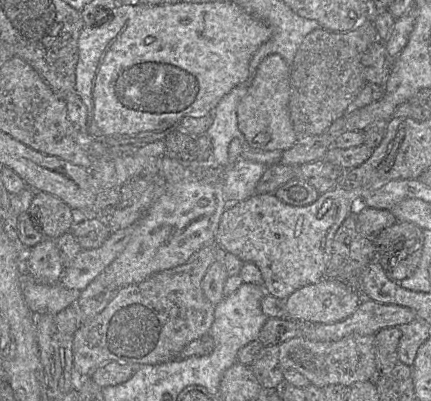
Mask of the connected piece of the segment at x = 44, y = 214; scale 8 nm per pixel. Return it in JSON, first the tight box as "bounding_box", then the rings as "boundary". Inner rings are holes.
{"bounding_box":[27,192,74,239],"boundary":[[[35,192],[27,213],[44,238],[56,239],[70,232],[74,224],[72,208],[60,198],[45,192]]]}

